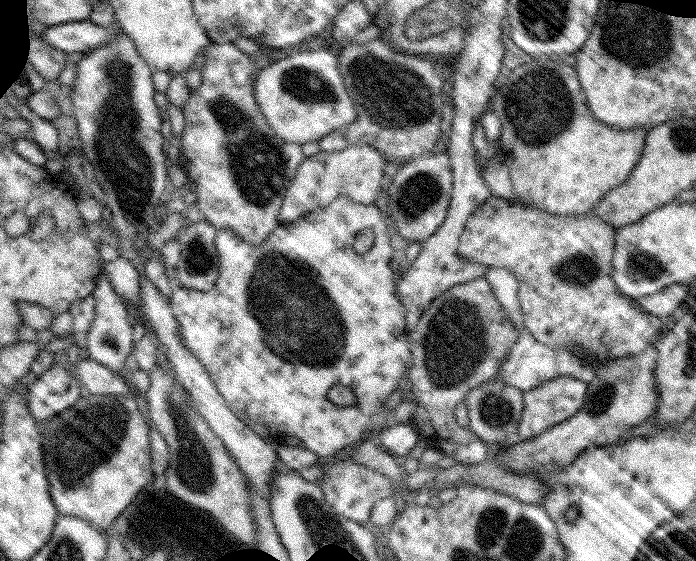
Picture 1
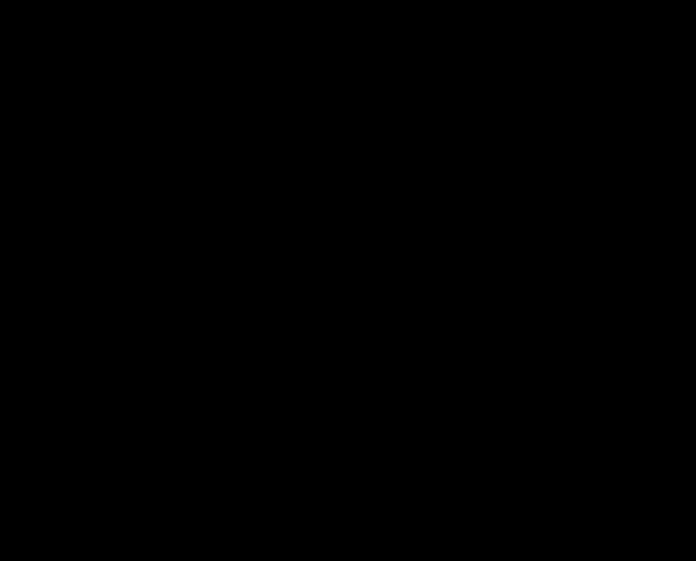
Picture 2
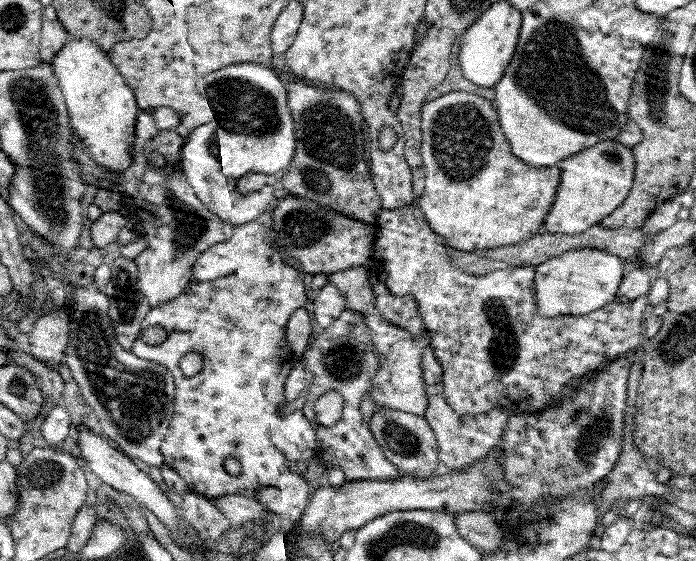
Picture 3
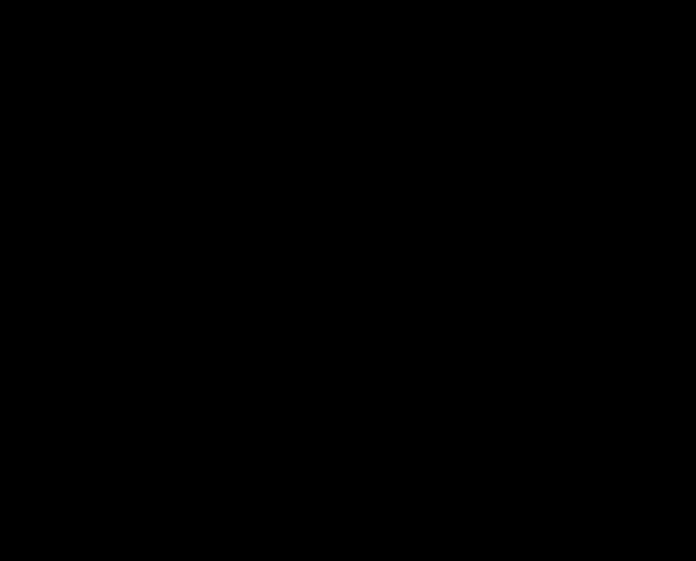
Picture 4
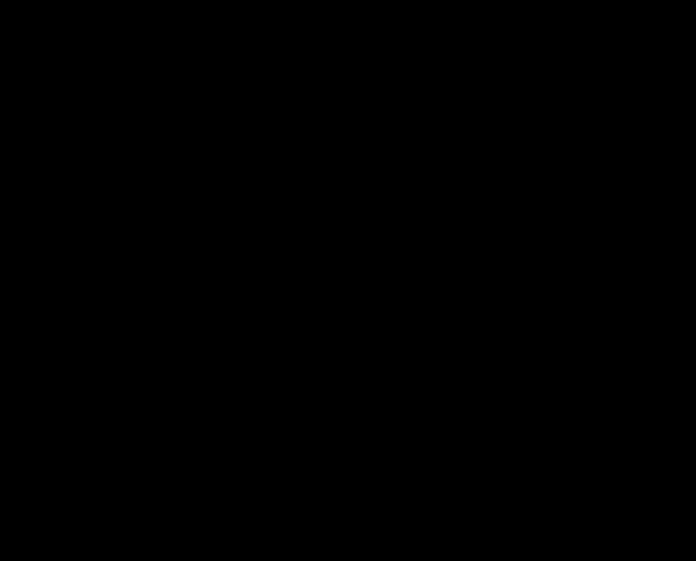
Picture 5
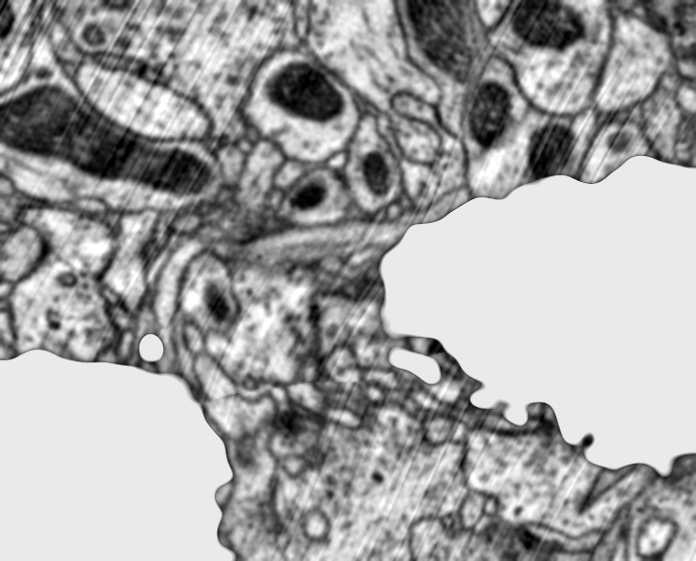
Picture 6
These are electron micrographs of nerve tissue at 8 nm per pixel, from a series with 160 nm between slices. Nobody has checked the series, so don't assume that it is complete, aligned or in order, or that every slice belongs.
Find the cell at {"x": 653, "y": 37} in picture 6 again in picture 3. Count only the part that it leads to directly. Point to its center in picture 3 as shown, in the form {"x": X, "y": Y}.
{"x": 591, "y": 186}

